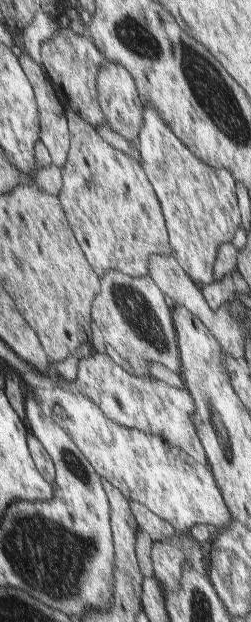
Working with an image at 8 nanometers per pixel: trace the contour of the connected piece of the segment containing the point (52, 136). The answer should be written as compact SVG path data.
M23 53L20 64L30 78L38 106L40 106L40 141L45 142L52 154L52 163L58 168L65 169L70 162L72 152L72 132L67 108L58 100L48 76L29 54Z

